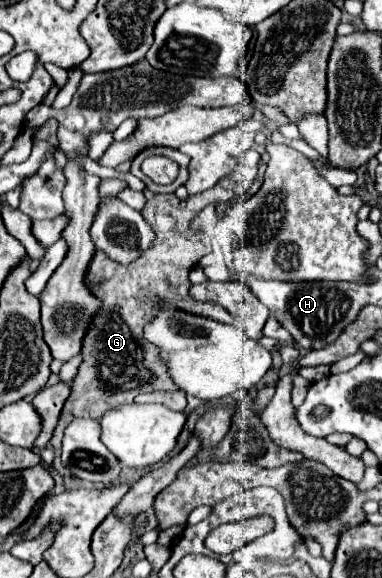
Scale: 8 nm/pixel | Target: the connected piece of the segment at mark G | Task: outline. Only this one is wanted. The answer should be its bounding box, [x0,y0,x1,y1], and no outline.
[49,150,257,450]

